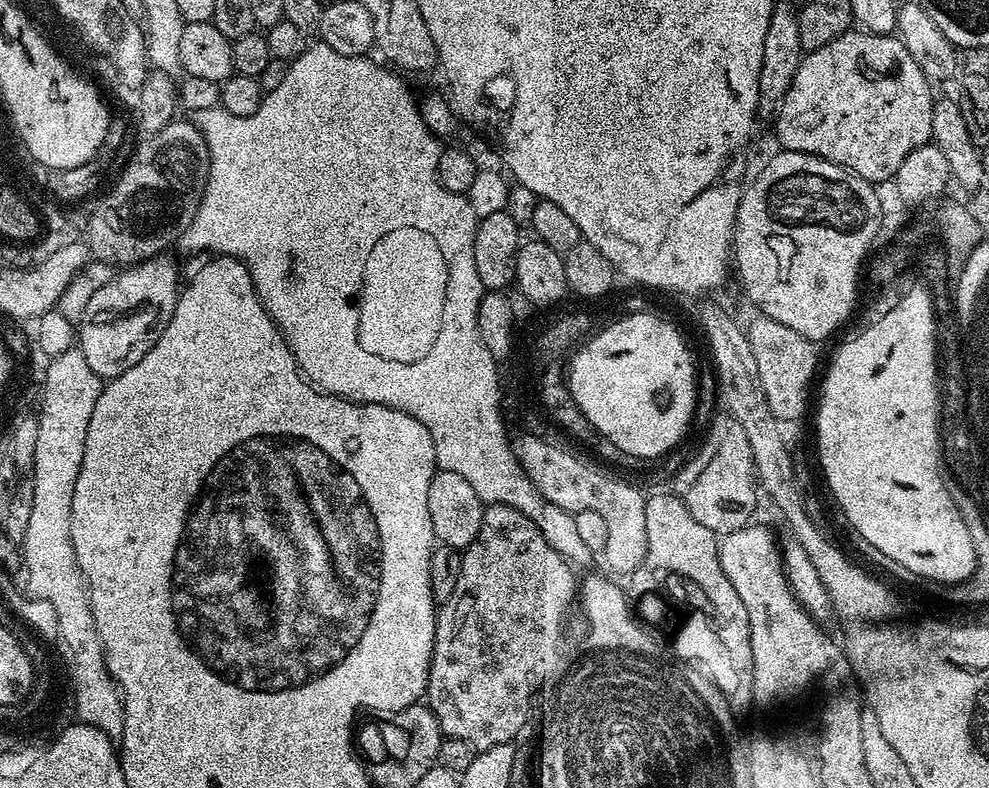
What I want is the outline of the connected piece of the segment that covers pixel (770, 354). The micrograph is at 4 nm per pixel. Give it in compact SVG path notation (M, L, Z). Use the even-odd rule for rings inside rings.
M759 314L753 317L746 324L746 333L762 380L765 402L769 404L769 413L779 422L796 420L808 408L808 387L816 376L817 345L798 334L798 330L790 330L790 326L782 326L782 322L774 322L774 318Z

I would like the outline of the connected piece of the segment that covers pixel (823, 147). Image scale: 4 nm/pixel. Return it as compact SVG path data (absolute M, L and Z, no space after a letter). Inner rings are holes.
M849 30L801 59L794 82L790 82L790 90L774 113L776 140L785 152L821 156L861 176L869 184L880 186L883 180L891 181L895 177L898 166L906 162L906 154L933 139L932 89L933 85L901 39L892 34L877 36L867 30Z

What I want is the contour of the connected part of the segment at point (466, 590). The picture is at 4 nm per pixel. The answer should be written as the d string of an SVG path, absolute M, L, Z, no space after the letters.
M493 504L483 509L478 520L478 538L473 540L470 547L463 549L460 557L458 586L454 586L454 594L450 594L450 598L436 614L436 629L440 631L440 640L434 638L432 659L436 662L436 668L430 666L428 671L426 703L429 708L436 704L432 712L438 718L440 731L445 737L462 738L466 742L476 740L476 751L485 752L499 744L512 744L515 736L527 726L528 715L533 715L534 712L534 703L530 696L533 688L540 684L544 677L555 673L560 665L560 624L565 608L568 606L568 600L572 596L572 587L578 583L578 576L575 574L577 575L573 565L564 560L562 554L558 554L558 550L554 550L554 546L550 546L550 542L546 542L546 538L542 538L540 531L518 510L505 504Z

